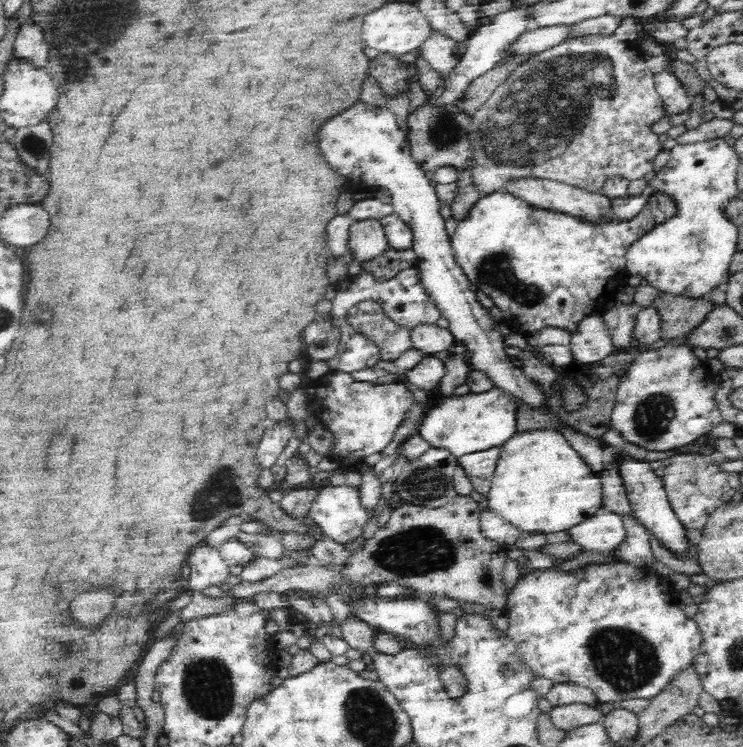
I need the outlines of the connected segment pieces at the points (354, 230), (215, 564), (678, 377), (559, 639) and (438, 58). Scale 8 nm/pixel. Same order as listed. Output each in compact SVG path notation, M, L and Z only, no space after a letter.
M376 219L354 221L349 228L348 250L356 264L367 263L384 254L388 239L382 223Z
M205 542L192 549L185 563L183 577L188 580L185 584L192 591L200 592L227 586L227 579L231 574L219 549L212 548Z
M662 346L638 354L622 374L617 386L617 397L611 414L611 427L620 432L626 442L642 446L646 450L662 452L679 449L706 435L722 422L720 410L714 403L714 375L688 346Z
M617 560L612 563L600 563L586 565L583 569L575 570L573 573L560 573L556 569L533 569L528 574L520 576L517 583L510 590L504 610L508 615L507 635L518 645L518 650L524 662L530 667L535 676L542 676L552 680L553 684L572 683L588 687L600 703L622 701L628 698L647 698L652 700L667 684L694 664L702 644L702 633L698 623L693 617L688 616L676 600L677 590L666 577L657 575L654 570L643 567L635 567L626 562Z
M433 30L422 43L421 52L439 76L448 76L462 56L462 46L463 42L457 43L441 31Z

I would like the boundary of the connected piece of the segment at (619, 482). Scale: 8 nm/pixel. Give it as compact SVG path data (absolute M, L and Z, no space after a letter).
M612 447L612 454L608 460L604 460L604 470L600 472L600 480L603 484L602 504L620 516L632 514L626 486L619 471L621 462L625 458L623 450L616 450Z

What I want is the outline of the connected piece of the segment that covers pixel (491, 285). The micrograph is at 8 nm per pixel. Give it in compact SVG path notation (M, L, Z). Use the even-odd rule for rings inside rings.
M506 191L484 193L476 200L476 204L472 204L472 208L468 210L468 216L466 216L464 220L459 221L457 228L452 235L451 243L458 264L460 265L460 268L462 268L462 271L464 271L464 275L468 277L468 281L472 282L476 291L482 291L492 299L495 306L502 311L505 322L516 326L513 330L529 335L538 332L546 326L553 326L554 328L568 330L574 334L573 332L577 331L578 325L580 325L582 320L586 320L588 316L603 315L604 312L610 308L611 302L615 300L617 294L616 286L618 285L621 276L625 274L627 252L632 244L634 244L641 236L644 236L644 233L652 230L657 224L662 224L664 221L670 220L677 212L678 205L674 198L662 191L654 192L654 194L648 198L648 202L644 204L642 210L640 210L634 218L620 220L611 217L610 220L596 221L584 220L579 216L572 216L571 214L564 214L563 212L536 208Z

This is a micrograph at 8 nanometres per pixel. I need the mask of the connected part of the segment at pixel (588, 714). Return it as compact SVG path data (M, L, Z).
M564 704L551 710L551 721L556 728L570 731L574 727L592 724L601 720L603 714L598 706L587 704Z

